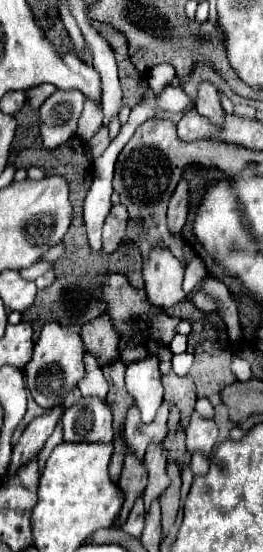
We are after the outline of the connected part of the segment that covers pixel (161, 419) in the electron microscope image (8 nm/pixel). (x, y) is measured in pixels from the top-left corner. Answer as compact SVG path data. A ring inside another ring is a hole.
M165 404L159 408L155 420L149 422L149 424L143 424L143 422L141 422L139 412L137 412L135 406L127 412L123 438L125 438L127 448L129 448L139 460L143 460L145 450L147 450L149 444L161 444L161 442L163 442L163 438L165 438L165 434L167 434L167 416L169 416L169 408L165 408Z

